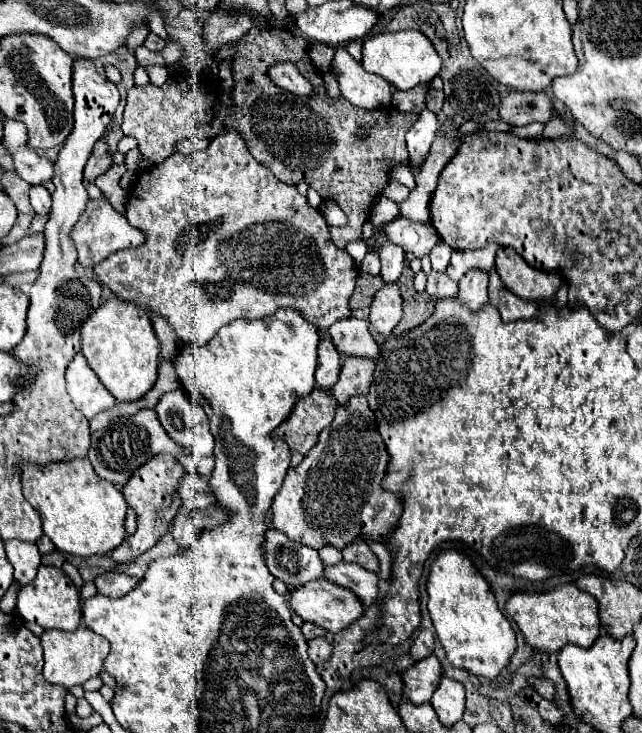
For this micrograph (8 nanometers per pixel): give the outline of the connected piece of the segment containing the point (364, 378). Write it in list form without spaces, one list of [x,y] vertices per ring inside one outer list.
[[[346,357],[338,383],[332,387],[332,397],[344,405],[354,395],[366,395],[372,383],[374,361],[360,361],[360,357]]]

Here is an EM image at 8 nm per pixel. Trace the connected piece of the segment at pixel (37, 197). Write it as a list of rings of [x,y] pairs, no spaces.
[[[44,185],[30,187],[30,203],[32,203],[32,209],[36,211],[36,215],[48,215],[52,209],[52,197]]]

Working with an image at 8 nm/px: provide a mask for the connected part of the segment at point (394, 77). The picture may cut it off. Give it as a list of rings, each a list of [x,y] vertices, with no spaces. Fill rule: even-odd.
[[[398,31],[398,33],[380,33],[370,37],[362,47],[362,67],[368,73],[386,79],[392,87],[408,91],[422,83],[430,83],[438,75],[442,59],[438,57],[432,43],[420,31]]]

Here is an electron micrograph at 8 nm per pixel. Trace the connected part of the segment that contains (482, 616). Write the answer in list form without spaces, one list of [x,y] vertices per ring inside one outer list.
[[[454,549],[440,553],[430,567],[426,591],[430,597],[428,611],[446,651],[446,659],[458,669],[494,681],[516,653],[516,633],[510,621],[500,613],[496,597],[482,575],[472,567],[470,559]]]

